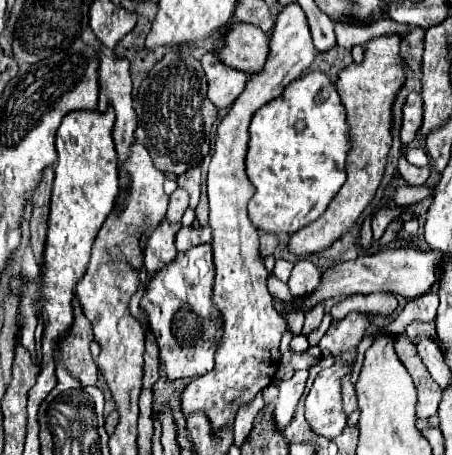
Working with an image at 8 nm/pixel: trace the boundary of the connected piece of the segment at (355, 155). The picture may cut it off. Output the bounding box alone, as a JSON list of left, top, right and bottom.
[287,35,405,257]

